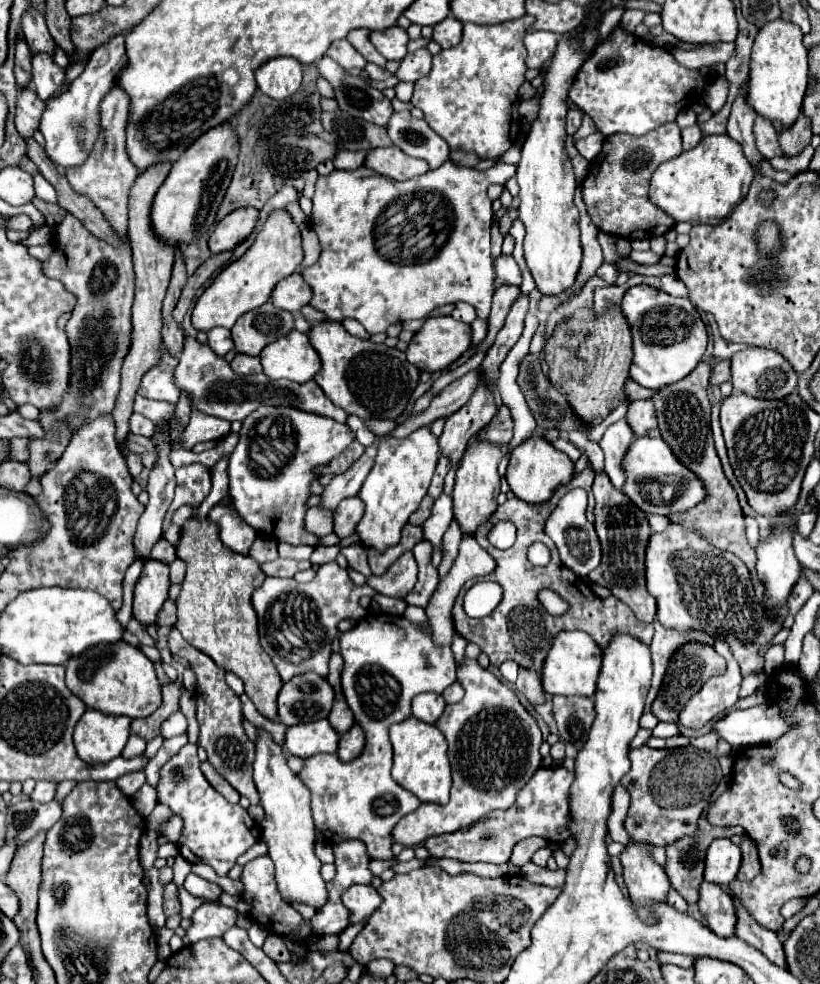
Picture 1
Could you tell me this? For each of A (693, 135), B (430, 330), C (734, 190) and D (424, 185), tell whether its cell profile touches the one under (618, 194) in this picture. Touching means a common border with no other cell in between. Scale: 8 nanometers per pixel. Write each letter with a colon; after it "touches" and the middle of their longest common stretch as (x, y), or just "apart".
A: touches (681, 139)
B: apart
C: touches (649, 185)
D: apart

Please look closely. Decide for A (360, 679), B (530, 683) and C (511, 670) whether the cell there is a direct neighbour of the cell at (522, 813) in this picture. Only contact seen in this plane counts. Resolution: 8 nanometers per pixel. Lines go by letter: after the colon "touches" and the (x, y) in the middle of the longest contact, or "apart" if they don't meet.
A: apart
B: apart
C: apart

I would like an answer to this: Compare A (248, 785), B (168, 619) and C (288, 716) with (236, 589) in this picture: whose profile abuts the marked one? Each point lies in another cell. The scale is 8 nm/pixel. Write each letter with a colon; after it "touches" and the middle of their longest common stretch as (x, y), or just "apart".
A: touches (199, 650)
B: touches (176, 613)
C: touches (276, 702)

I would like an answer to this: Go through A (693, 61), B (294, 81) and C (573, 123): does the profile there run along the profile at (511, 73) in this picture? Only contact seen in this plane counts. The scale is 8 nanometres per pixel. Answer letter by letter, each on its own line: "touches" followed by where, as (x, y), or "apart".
A: apart
B: apart
C: apart

